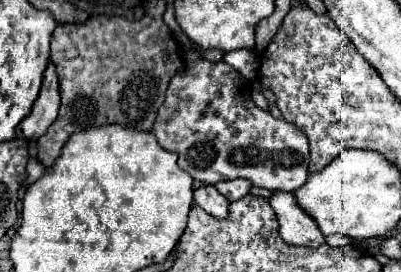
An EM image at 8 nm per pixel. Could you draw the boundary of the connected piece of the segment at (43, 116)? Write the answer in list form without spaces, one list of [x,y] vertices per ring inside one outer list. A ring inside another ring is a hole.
[[[50,64],[46,68],[46,74],[44,74],[44,84],[42,84],[42,90],[40,90],[40,96],[38,100],[34,102],[34,108],[30,112],[28,118],[24,118],[20,124],[18,124],[18,130],[16,130],[16,138],[22,138],[22,140],[38,140],[44,130],[54,122],[56,114],[58,114],[58,106],[60,106],[60,92],[58,92],[58,76],[56,76],[56,70],[54,66]]]

